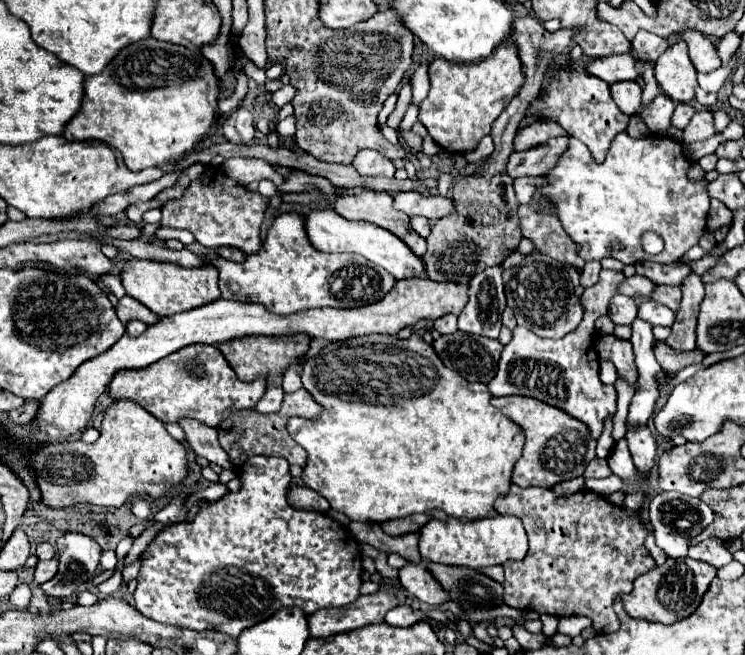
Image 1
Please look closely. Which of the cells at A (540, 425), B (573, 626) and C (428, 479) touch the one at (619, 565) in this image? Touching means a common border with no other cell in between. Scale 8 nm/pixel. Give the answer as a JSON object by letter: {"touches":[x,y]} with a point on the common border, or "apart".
{"A":{"touches":[530,486]},"B":{"touches":[579,615]},"C":{"touches":[501,498]}}

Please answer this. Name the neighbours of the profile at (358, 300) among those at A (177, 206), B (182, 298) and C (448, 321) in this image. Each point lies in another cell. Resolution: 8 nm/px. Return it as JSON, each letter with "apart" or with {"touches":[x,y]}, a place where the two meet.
{"A":{"touches":[257,251]},"B":{"touches":[217,279]},"C":"apart"}

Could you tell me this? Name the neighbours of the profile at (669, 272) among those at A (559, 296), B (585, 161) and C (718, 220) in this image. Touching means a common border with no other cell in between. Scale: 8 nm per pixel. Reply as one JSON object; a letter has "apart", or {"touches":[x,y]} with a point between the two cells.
{"A":"apart","B":{"touches":[657,262]},"C":"apart"}

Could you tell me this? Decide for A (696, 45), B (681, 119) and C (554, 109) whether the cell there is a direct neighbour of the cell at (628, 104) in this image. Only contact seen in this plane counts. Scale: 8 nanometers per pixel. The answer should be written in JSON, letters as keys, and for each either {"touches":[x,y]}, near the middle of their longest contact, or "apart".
{"A":"apart","B":"apart","C":{"touches":[616,103]}}

